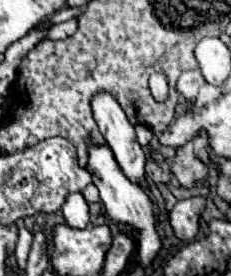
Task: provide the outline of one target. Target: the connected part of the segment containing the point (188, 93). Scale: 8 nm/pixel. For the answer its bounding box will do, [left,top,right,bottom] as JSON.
[176,70,206,104]

